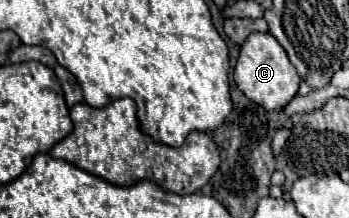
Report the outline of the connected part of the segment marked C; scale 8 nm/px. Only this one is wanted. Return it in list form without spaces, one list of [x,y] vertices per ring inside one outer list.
[[[258,31],[250,33],[240,47],[240,55],[234,67],[234,81],[250,101],[264,105],[264,109],[282,109],[298,93],[300,85],[300,77],[294,65],[288,61],[284,47],[270,33]]]

